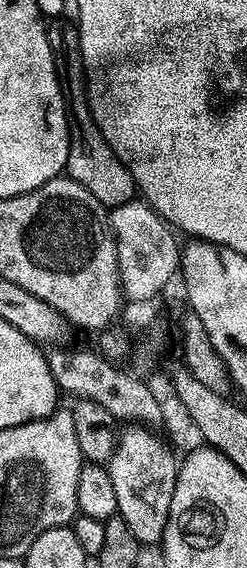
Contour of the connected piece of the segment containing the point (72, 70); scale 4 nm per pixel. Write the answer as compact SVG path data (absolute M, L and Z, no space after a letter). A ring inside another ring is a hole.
M67 17L51 19L47 23L47 41L51 45L51 57L55 61L57 76L65 93L65 109L69 113L69 148L67 149L67 165L65 171L68 178L74 179L95 201L99 201L106 209L112 209L131 202L138 194L137 182L131 177L127 165L115 157L115 149L107 145L107 137L99 133L99 125L95 125L93 114L89 108L89 97L85 89L85 66L81 56L81 38L79 33L69 31Z

